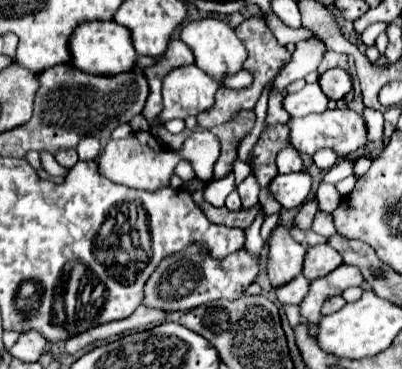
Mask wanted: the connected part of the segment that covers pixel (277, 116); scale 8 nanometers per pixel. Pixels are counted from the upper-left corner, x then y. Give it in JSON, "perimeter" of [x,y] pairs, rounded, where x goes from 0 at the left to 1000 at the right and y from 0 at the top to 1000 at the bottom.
{"perimeter":[[[677,247],[672,268],[667,268],[667,312],[662,312],[662,328],[657,328],[657,344],[677,344],[677,339],[692,339],[692,333],[711,333],[721,322],[721,312],[706,301],[701,290],[701,268],[692,247]]]}

